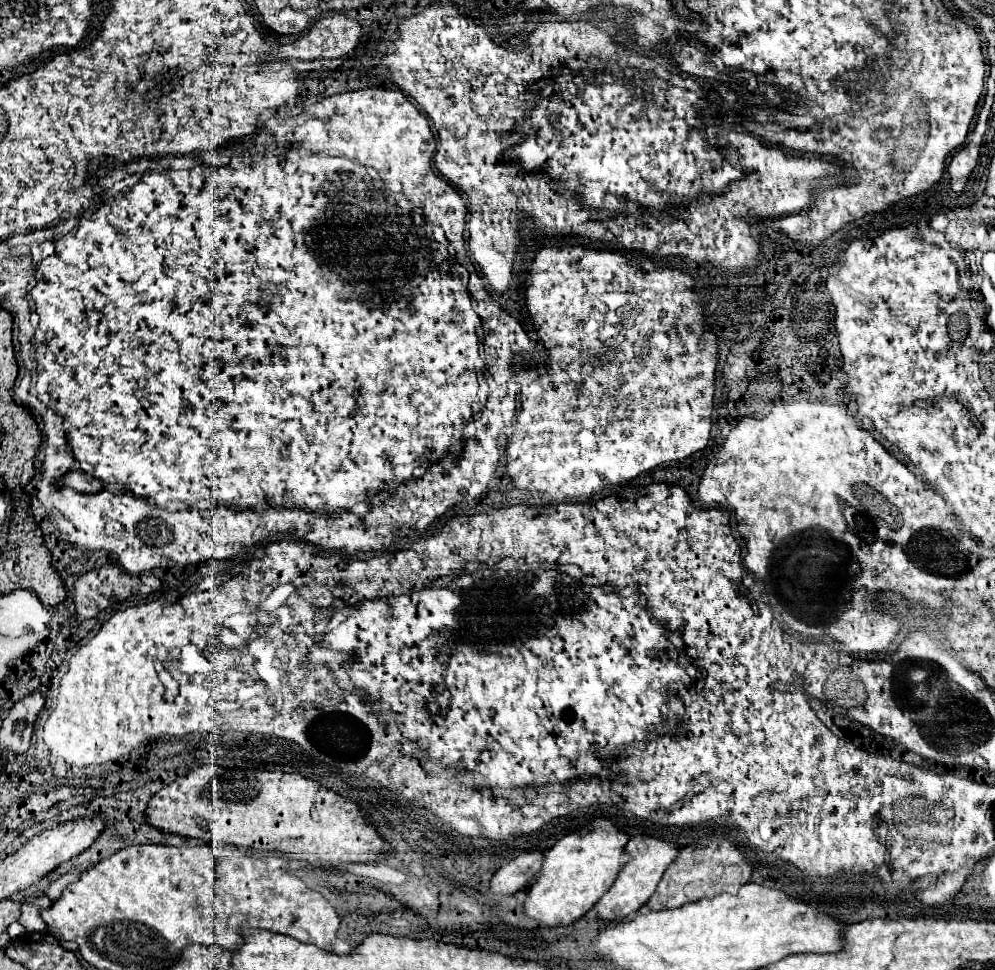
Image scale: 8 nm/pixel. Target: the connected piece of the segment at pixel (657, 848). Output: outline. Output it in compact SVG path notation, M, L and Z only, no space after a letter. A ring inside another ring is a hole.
M633 837L627 845L627 851L631 853L633 861L629 861L629 865L625 865L621 869L621 873L615 879L615 883L611 885L611 889L595 905L595 911L601 919L609 919L609 921L625 919L627 915L635 913L641 905L645 905L649 901L649 897L655 893L655 887L661 881L667 865L677 857L679 847L675 843L661 841L655 837Z

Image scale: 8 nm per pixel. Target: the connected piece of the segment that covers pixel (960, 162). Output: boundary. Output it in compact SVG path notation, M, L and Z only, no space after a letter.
M969 135L969 139L965 141L963 149L959 149L949 167L947 167L947 173L951 175L951 189L955 193L961 193L965 189L965 183L967 183L967 177L971 175L973 167L977 165L977 157L979 157L979 135Z

